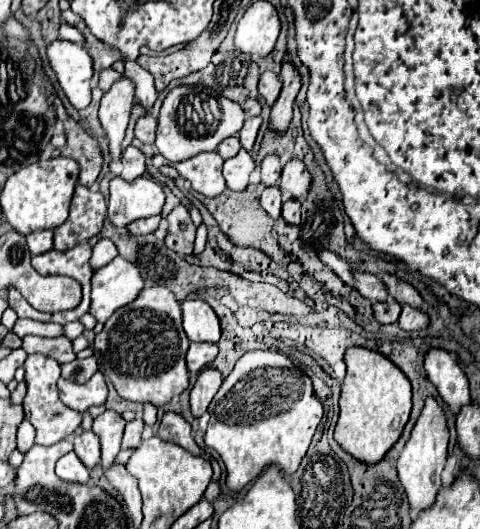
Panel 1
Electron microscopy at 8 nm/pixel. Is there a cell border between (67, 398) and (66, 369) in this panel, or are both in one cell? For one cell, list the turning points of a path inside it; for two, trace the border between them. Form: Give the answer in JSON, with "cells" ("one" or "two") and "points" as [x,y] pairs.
{"cells":"two","points":[[60,377],[63,377],[65,380],[72,380],[73,382],[79,384],[85,384],[85,382],[88,382],[100,369]]}

